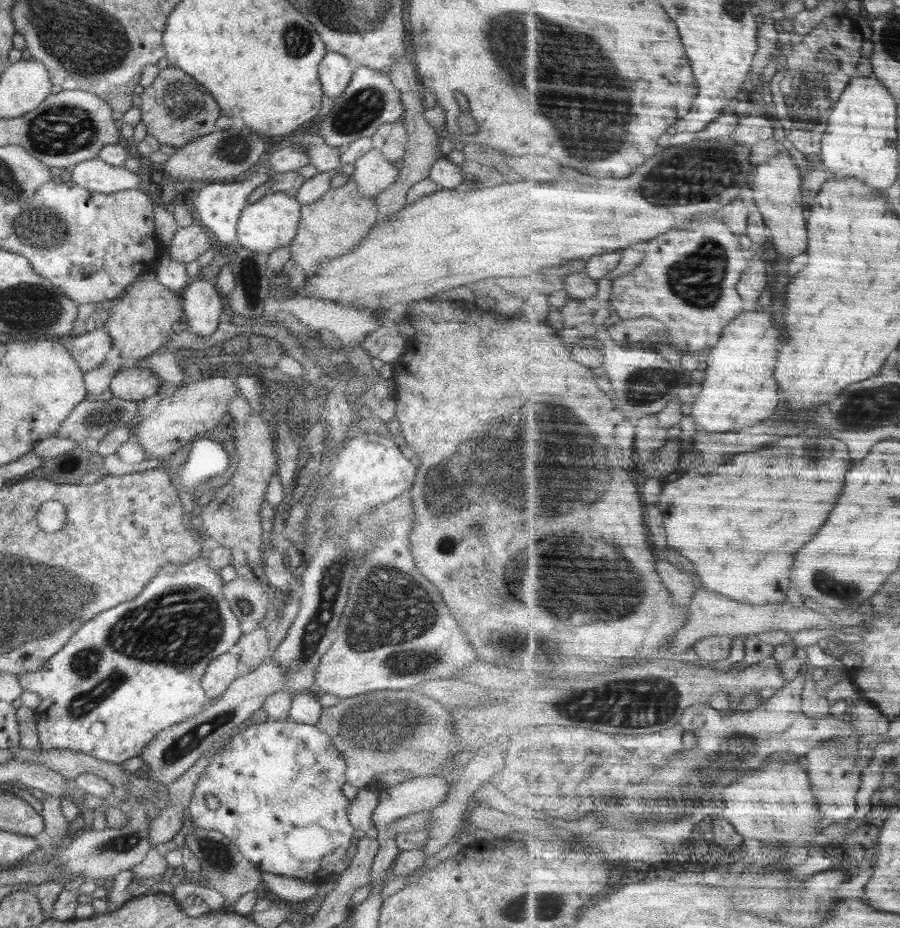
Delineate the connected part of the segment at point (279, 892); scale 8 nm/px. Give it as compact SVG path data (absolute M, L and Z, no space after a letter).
M260 872L262 881L270 888L272 897L280 902L290 902L301 904L308 902L318 891L318 885L310 881L294 878L293 876L282 876L282 874L272 874L272 872Z

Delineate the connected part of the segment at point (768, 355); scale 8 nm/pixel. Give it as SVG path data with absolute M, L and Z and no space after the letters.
M756 310L742 314L728 330L716 348L711 348L712 364L706 370L708 380L700 398L694 402L692 414L700 430L732 432L754 426L770 418L780 404L780 386L774 378L776 360L782 346L782 332L776 328L774 316Z

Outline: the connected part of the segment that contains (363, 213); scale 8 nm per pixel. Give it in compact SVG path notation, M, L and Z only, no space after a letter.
M350 179L341 187L330 187L314 204L301 206L300 225L288 250L290 259L302 270L306 279L317 274L322 262L352 252L377 223L375 198L362 197L359 192L354 180Z

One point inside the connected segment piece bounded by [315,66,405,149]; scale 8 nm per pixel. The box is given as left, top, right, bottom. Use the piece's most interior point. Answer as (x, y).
(370, 99)

